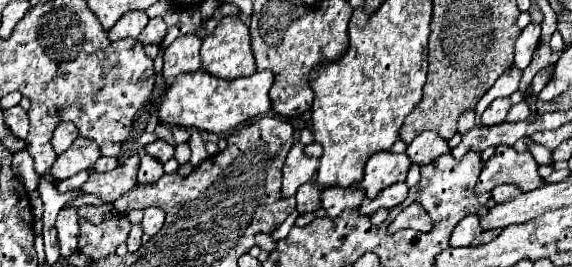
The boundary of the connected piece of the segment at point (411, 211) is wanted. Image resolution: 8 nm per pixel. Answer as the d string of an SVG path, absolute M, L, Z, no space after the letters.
M410 203L406 209L402 209L398 213L398 217L388 225L388 233L396 233L406 227L416 229L416 231L430 231L432 229L430 217L420 203Z

